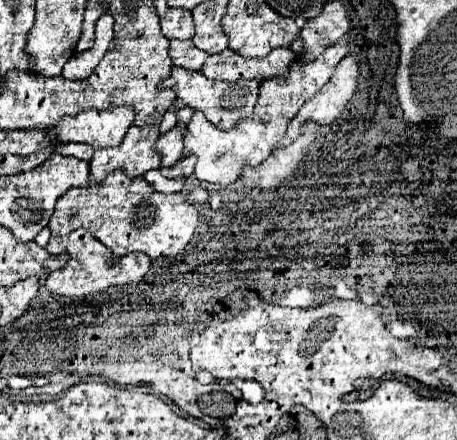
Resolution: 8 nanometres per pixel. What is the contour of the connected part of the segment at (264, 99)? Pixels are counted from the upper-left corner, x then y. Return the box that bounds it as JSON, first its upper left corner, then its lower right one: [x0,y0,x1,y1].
[183,40,349,186]

